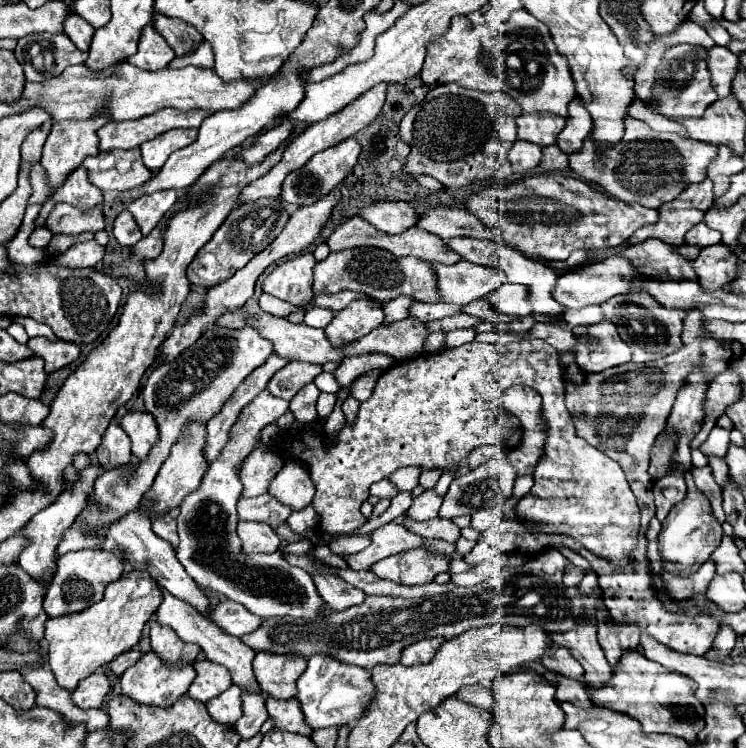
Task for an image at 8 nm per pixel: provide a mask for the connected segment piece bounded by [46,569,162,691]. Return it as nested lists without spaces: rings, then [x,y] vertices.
[[[132,569],[118,581],[108,585],[104,599],[80,613],[46,621],[48,663],[60,687],[74,691],[82,677],[88,677],[120,653],[138,645],[146,621],[156,613],[162,601],[160,585],[144,573],[144,569]]]

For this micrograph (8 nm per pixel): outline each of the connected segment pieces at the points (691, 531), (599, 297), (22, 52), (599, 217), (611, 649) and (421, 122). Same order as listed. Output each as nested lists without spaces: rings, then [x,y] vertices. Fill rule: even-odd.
[[[686,471],[684,479],[688,483],[688,495],[684,501],[680,501],[678,505],[672,507],[672,511],[668,513],[668,517],[662,523],[662,531],[658,535],[658,553],[662,557],[662,561],[670,567],[668,569],[676,569],[676,575],[692,575],[696,573],[696,569],[710,559],[712,551],[720,545],[722,539],[722,525],[718,523],[718,519],[712,513],[710,501],[708,497],[704,497],[704,493],[700,493],[694,485],[692,473]]]
[[[610,257],[604,261],[596,261],[596,263],[588,263],[570,271],[564,271],[558,281],[556,281],[556,289],[552,289],[552,297],[556,297],[556,301],[562,307],[570,307],[570,309],[582,309],[588,305],[598,305],[608,301],[614,295],[620,293],[628,293],[630,291],[630,283],[632,281],[644,281],[646,277],[638,275],[632,265],[628,265],[626,259],[622,257]]]
[[[64,33],[26,35],[18,41],[14,55],[24,67],[26,81],[44,81],[48,77],[56,77],[66,67],[80,65],[88,57],[84,51],[76,49],[76,45]]]
[[[536,175],[536,177],[526,177],[522,181],[510,183],[508,187],[490,187],[478,195],[472,195],[466,201],[466,207],[470,213],[474,213],[484,225],[498,229],[500,235],[520,251],[528,255],[542,255],[548,261],[562,261],[566,259],[574,249],[600,249],[600,247],[620,247],[628,237],[640,229],[642,225],[650,225],[658,221],[658,211],[648,209],[642,205],[628,205],[620,199],[606,197],[598,193],[594,187],[590,187],[582,179],[574,179],[574,191],[572,199],[568,193],[568,179],[560,179],[560,175]]]
[[[604,605],[596,607],[598,625],[598,641],[606,653],[606,659],[612,667],[618,665],[624,651],[640,649],[640,627],[638,625],[606,625],[610,621],[610,613]]]
[[[444,83],[444,85],[432,87],[432,91],[426,93],[424,103],[414,105],[400,123],[400,139],[406,141],[412,149],[410,155],[406,157],[404,173],[408,173],[410,177],[430,175],[448,189],[460,189],[476,181],[484,181],[488,177],[510,179],[512,169],[506,155],[516,141],[516,117],[520,117],[520,113],[524,113],[520,105],[506,93],[472,91],[456,83]]]

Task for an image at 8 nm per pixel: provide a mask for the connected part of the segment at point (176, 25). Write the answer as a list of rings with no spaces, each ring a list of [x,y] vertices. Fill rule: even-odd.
[[[154,13],[152,17],[152,27],[156,29],[156,33],[160,33],[166,43],[174,49],[176,57],[184,55],[184,49],[194,47],[194,43],[202,43],[200,35],[196,33],[196,29],[192,29],[192,25],[176,21],[172,17],[164,17],[160,13]]]

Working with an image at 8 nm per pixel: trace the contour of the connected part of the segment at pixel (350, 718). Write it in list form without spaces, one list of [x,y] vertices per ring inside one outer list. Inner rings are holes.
[[[322,653],[312,655],[308,659],[308,669],[298,679],[298,699],[306,715],[306,723],[312,729],[340,727],[354,723],[364,713],[364,707],[370,701],[372,693],[374,685],[370,681],[370,671],[356,665],[346,665]]]

